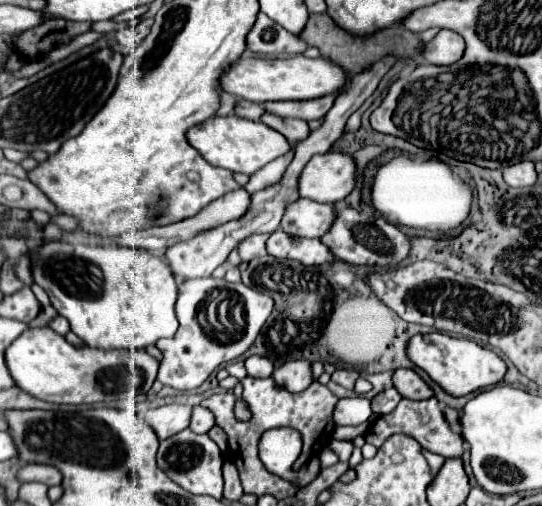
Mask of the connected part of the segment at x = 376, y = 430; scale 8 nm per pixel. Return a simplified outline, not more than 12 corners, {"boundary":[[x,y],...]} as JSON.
{"boundary":[[436,398],[408,400],[378,416],[366,430],[380,448],[396,432],[428,452],[462,456]]}

